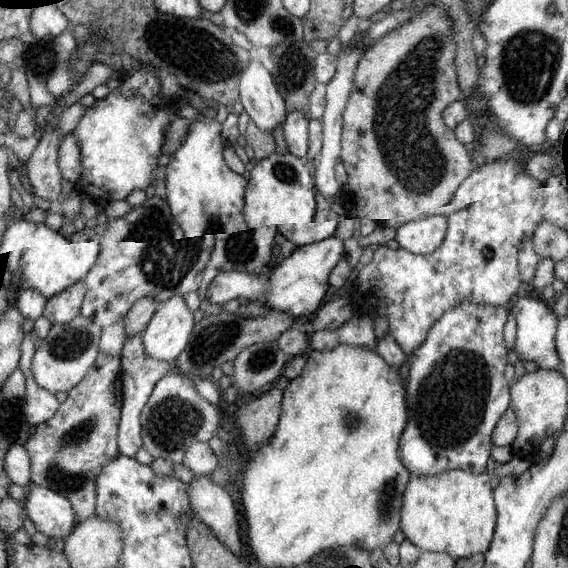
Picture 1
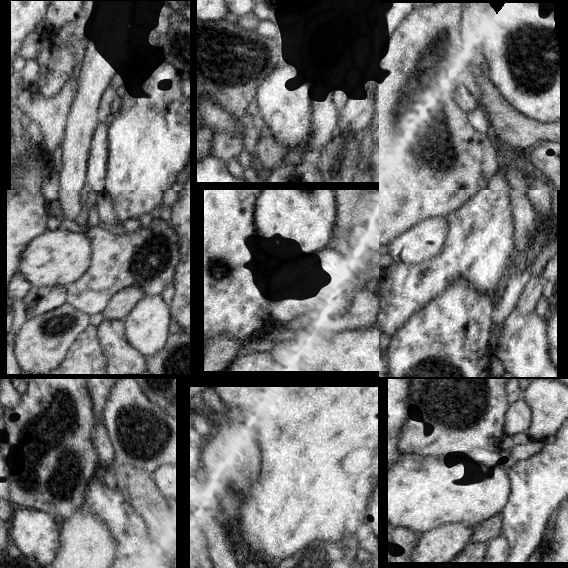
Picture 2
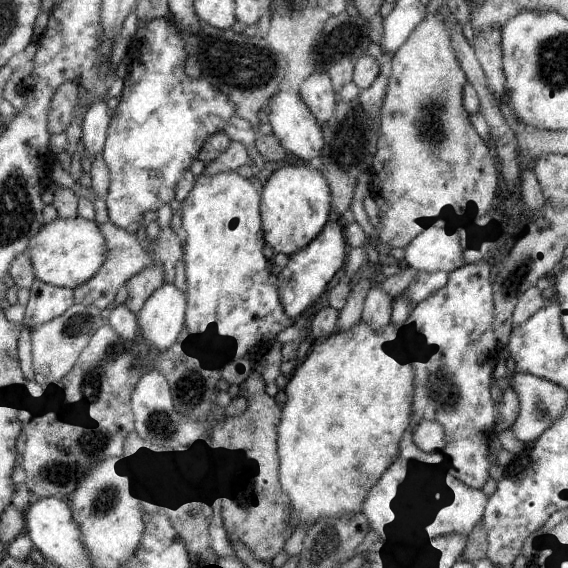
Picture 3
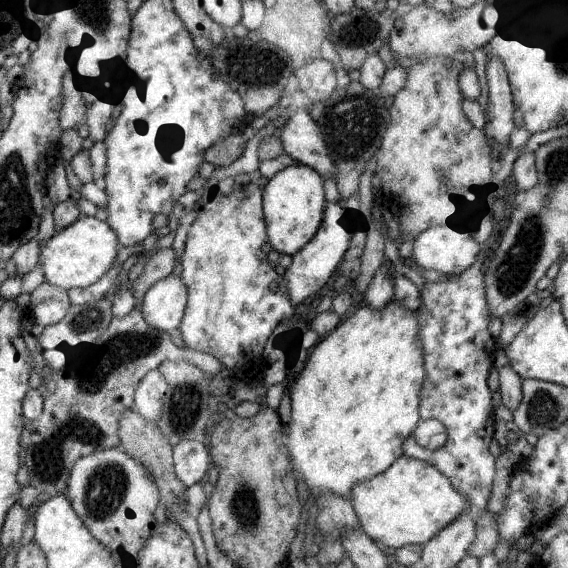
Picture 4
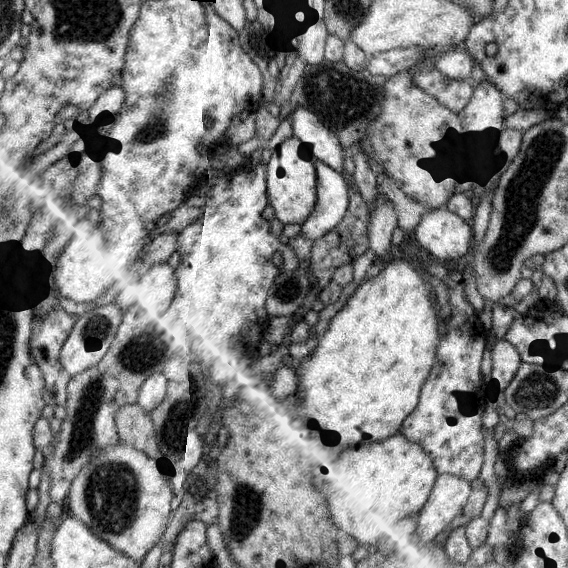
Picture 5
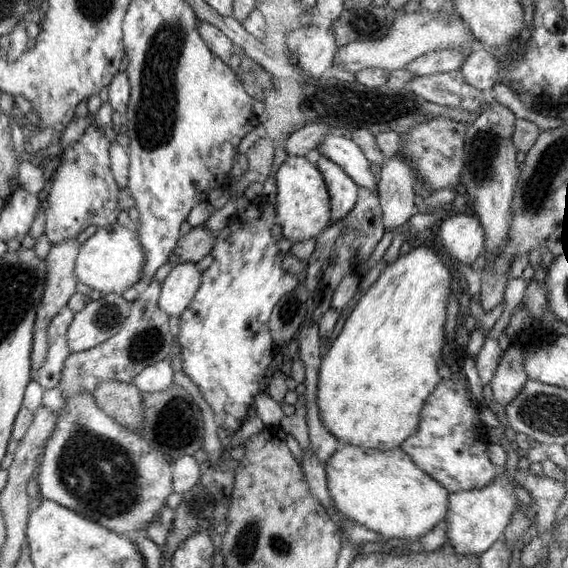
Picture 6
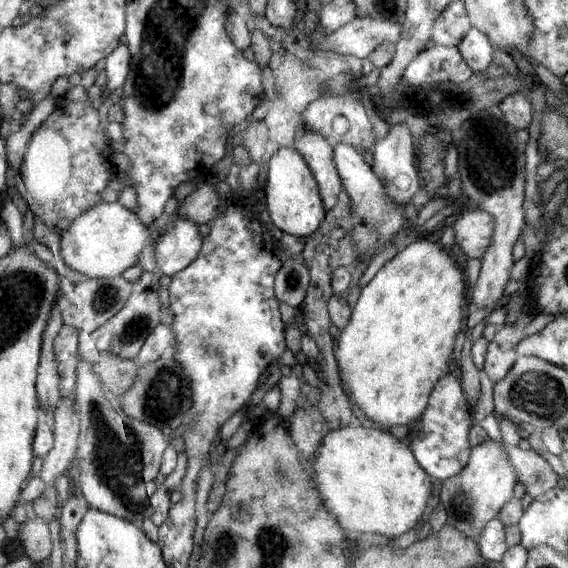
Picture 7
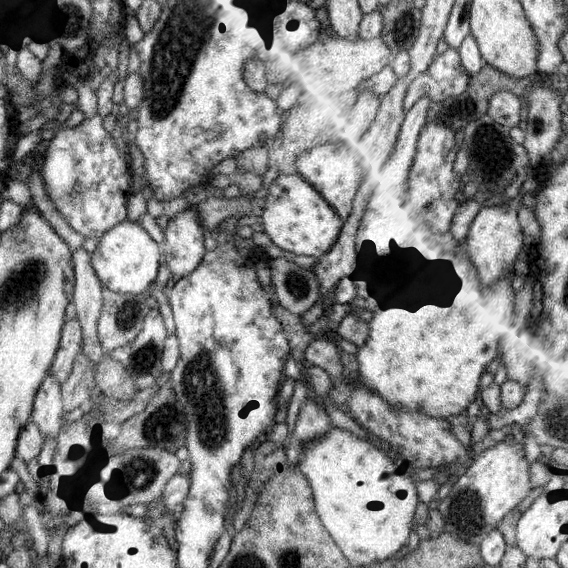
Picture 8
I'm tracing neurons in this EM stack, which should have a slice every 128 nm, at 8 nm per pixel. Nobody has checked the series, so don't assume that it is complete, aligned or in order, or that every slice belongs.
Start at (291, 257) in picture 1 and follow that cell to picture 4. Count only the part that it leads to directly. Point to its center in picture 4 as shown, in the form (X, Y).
(306, 275)

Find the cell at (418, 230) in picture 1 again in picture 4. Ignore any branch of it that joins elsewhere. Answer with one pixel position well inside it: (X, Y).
(451, 250)

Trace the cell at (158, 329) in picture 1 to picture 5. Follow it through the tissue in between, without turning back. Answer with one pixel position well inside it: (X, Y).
(153, 293)

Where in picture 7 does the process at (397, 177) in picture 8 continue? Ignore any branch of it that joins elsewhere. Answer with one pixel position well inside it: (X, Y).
(394, 158)

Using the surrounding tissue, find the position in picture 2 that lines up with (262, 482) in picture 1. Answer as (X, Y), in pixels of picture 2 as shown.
(242, 497)

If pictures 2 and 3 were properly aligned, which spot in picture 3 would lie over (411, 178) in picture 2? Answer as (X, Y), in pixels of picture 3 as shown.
(414, 185)

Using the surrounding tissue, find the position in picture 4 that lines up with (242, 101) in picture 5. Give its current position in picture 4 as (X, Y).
(233, 126)

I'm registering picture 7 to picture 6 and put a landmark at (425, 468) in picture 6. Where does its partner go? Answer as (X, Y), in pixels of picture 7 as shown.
(424, 457)

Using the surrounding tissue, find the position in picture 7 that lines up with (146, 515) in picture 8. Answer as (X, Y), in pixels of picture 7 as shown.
(149, 519)

